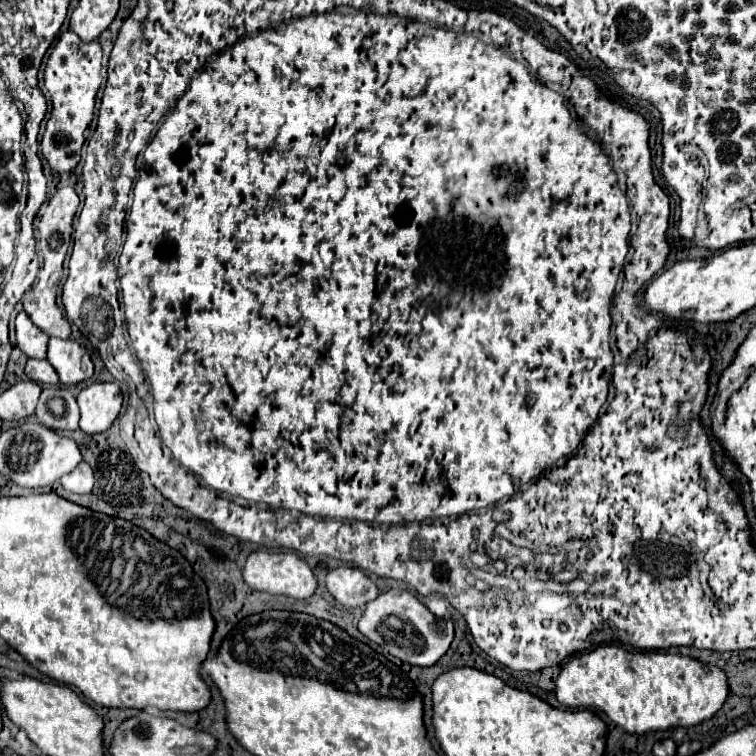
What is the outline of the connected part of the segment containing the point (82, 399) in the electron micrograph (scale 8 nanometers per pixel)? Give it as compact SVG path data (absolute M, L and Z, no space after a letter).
M92 383L78 393L80 429L84 433L106 431L122 409L122 391L118 383Z

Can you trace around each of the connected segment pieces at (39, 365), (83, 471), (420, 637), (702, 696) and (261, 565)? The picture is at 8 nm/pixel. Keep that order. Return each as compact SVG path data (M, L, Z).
M28 359L26 375L28 375L28 379L32 379L40 385L58 385L58 373L46 359L44 361Z
M82 461L74 471L66 473L60 481L62 487L72 493L90 493L94 487L94 473L92 467L86 461Z
M390 589L366 603L358 629L370 641L384 647L390 655L418 667L434 665L448 651L454 637L454 625L450 619L438 619L426 605L404 589Z
M600 645L594 651L572 657L560 671L556 679L556 699L564 707L572 709L600 709L616 725L628 733L646 731L666 731L674 727L692 727L706 719L712 719L716 711L724 705L728 697L728 677L720 667L700 663L692 657L674 653L648 653L648 651L628 651L618 645Z
M254 551L248 555L246 565L242 569L244 581L256 589L272 595L286 595L292 599L308 599L316 591L316 577L308 563L300 559L296 553L272 553L272 551Z

